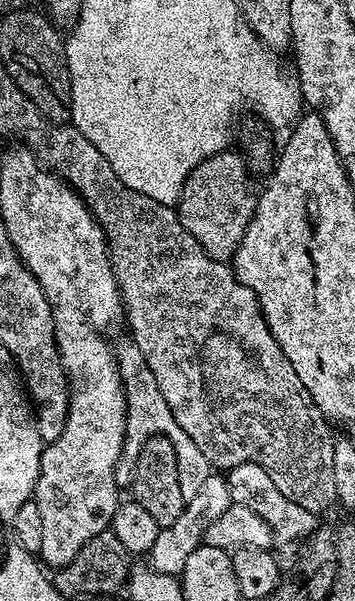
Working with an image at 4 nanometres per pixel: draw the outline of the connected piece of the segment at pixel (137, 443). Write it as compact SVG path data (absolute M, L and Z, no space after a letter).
M124 337L120 344L115 344L114 354L120 365L120 379L124 382L124 395L128 406L124 448L116 462L117 488L131 488L142 445L146 445L150 437L164 435L174 445L174 453L178 457L178 485L184 487L185 500L192 499L194 493L198 493L204 478L210 474L208 458L201 453L198 445L194 445L194 441L190 441L190 437L186 437L182 425L178 425L170 405L166 405L166 397L162 397L162 389L158 389L158 381L154 381L154 373L150 373L150 365L146 365L146 357L142 357L142 349L138 349L138 345L133 343L131 338Z

